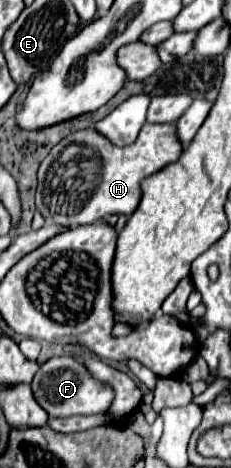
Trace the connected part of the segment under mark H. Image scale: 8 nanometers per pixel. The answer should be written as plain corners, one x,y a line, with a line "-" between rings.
144,124
140,136
130,146
114,146
106,136
96,132
94,128
84,128
68,134
60,140
50,154
40,162
38,168
38,190
36,190
36,208
50,224
58,226
76,226
76,224
92,224
110,214
126,214
130,216
142,198
140,182
164,168
166,164
178,160
182,154
182,144
176,136
176,124

